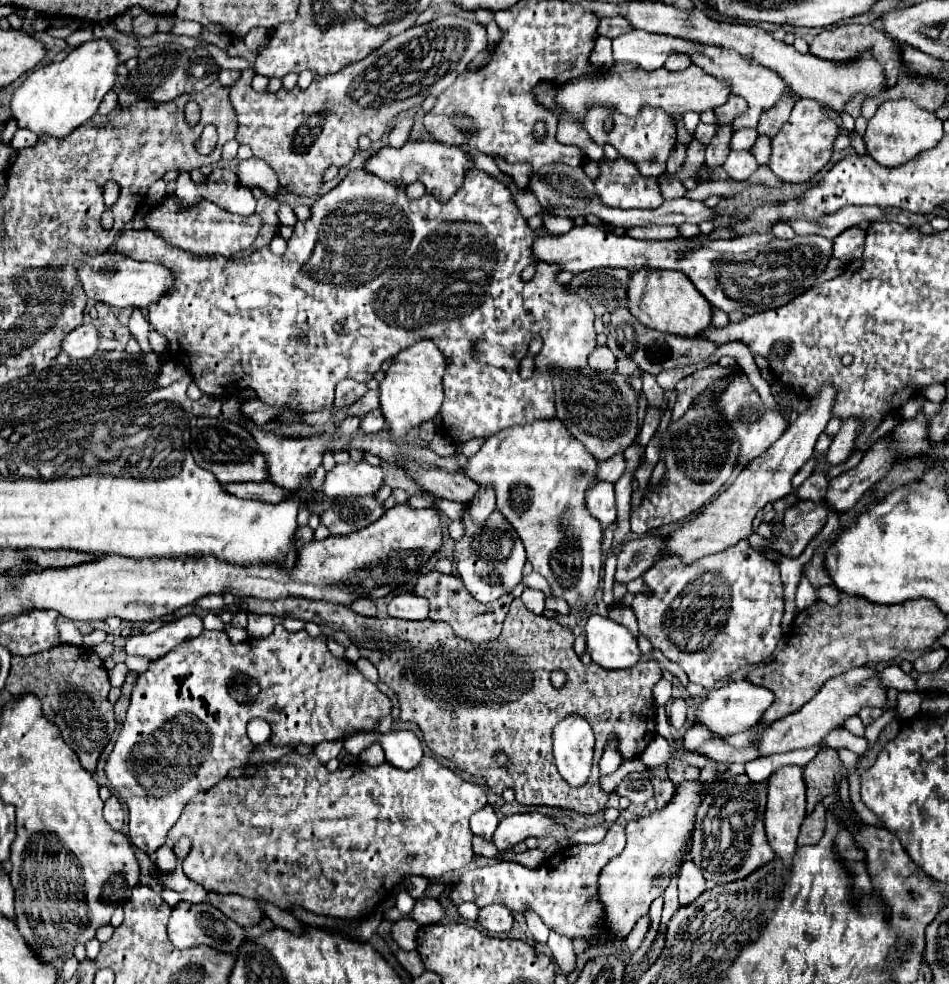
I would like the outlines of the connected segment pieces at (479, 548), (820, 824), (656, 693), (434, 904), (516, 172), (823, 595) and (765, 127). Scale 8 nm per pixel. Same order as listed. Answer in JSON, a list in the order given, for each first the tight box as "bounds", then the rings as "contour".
[{"bounds":[455,505,525,603],"contour":[[[469,505],[463,517],[463,525],[467,529],[465,537],[455,543],[455,563],[457,571],[467,587],[467,591],[481,603],[491,603],[505,593],[511,593],[515,585],[521,581],[521,571],[525,565],[525,547],[513,527],[503,519],[499,511],[495,511],[485,527],[477,527],[469,521]]]},{"bounds":[797,803,825,845],"contour":[[[819,803],[815,807],[813,813],[809,813],[803,823],[801,823],[801,831],[799,831],[799,839],[797,845],[815,845],[821,837],[823,837],[823,829],[825,829],[825,807]]]},{"bounds":[653,679,671,707],"contour":[[[661,679],[655,685],[655,689],[653,689],[653,697],[655,697],[655,703],[657,705],[665,707],[669,703],[669,699],[671,699],[671,683],[667,679]]]},{"bounds":[411,899,447,925],"contour":[[[419,899],[413,907],[411,919],[415,919],[419,925],[431,925],[431,923],[441,923],[445,919],[447,911],[439,903],[439,899]]]},{"bounds":[492,156,532,191],"contour":[[[492,156],[492,159],[503,173],[507,173],[507,175],[511,175],[511,177],[515,179],[515,183],[517,183],[519,189],[523,189],[523,191],[527,189],[532,174],[529,165],[510,165],[498,156]]]},{"bounds":[817,585,839,605],"contour":[[[823,585],[817,589],[817,599],[823,599],[829,605],[837,605],[839,601],[839,591],[835,585]]]},{"bounds":[757,99,795,139],"contour":[[[785,99],[781,103],[777,103],[773,109],[769,109],[767,113],[761,115],[758,122],[757,131],[760,135],[767,135],[769,139],[773,139],[779,129],[783,127],[783,123],[789,119],[789,113],[791,113],[795,105],[795,99]]]}]

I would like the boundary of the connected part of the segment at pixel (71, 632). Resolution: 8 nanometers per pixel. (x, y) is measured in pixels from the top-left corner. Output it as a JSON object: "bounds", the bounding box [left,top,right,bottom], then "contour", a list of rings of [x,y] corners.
{"bounds":[59,619,83,645],"contour":[[[59,619],[59,631],[61,631],[61,641],[63,643],[71,643],[71,645],[81,645],[83,643],[83,635],[79,633],[79,629],[73,621]]]}

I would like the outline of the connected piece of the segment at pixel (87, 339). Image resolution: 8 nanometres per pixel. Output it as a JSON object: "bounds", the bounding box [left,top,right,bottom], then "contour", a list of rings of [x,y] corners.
{"bounds":[61,325,99,359],"contour":[[[81,325],[67,339],[63,339],[61,351],[69,355],[69,359],[83,359],[91,357],[97,351],[99,339],[97,339],[97,329],[93,325]]]}

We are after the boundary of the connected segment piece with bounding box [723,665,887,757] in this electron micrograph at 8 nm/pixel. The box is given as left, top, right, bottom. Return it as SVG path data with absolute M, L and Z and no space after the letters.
M869 665L855 667L843 675L835 675L827 679L827 683L819 689L819 693L811 701L807 701L799 711L783 719L777 719L771 725L757 723L755 727L739 735L731 735L723 741L735 749L755 749L761 753L761 757L769 757L775 753L789 753L797 749L811 749L819 745L837 725L843 725L845 719L857 715L861 707L865 705L883 707L885 699L887 699L887 689L881 685L881 673Z

